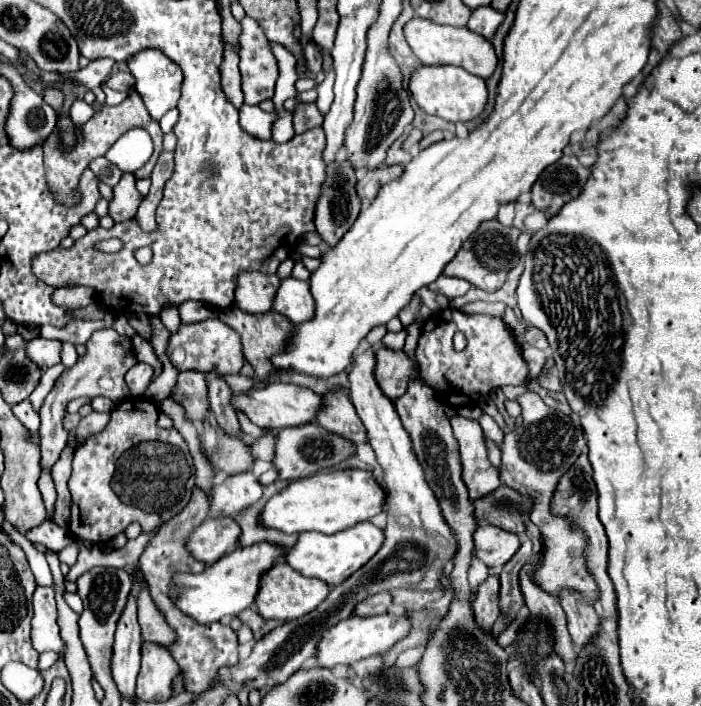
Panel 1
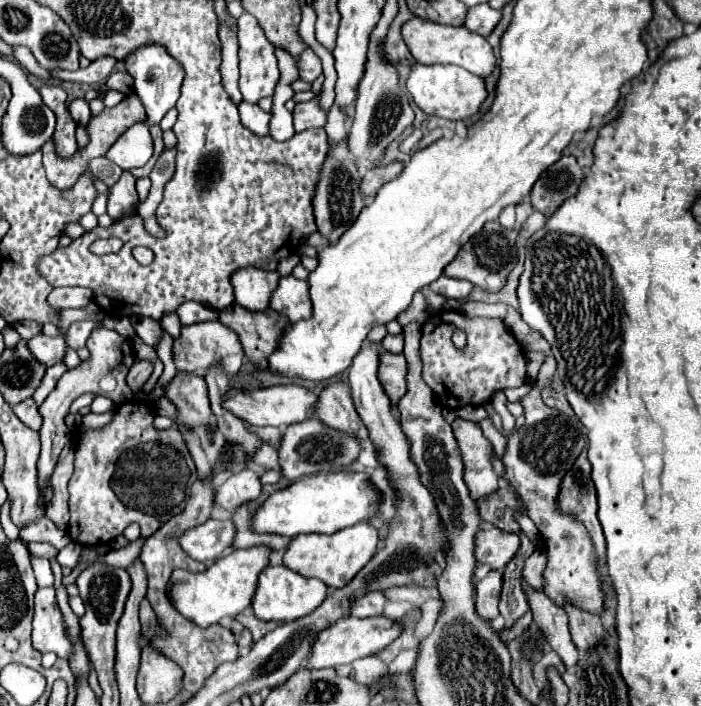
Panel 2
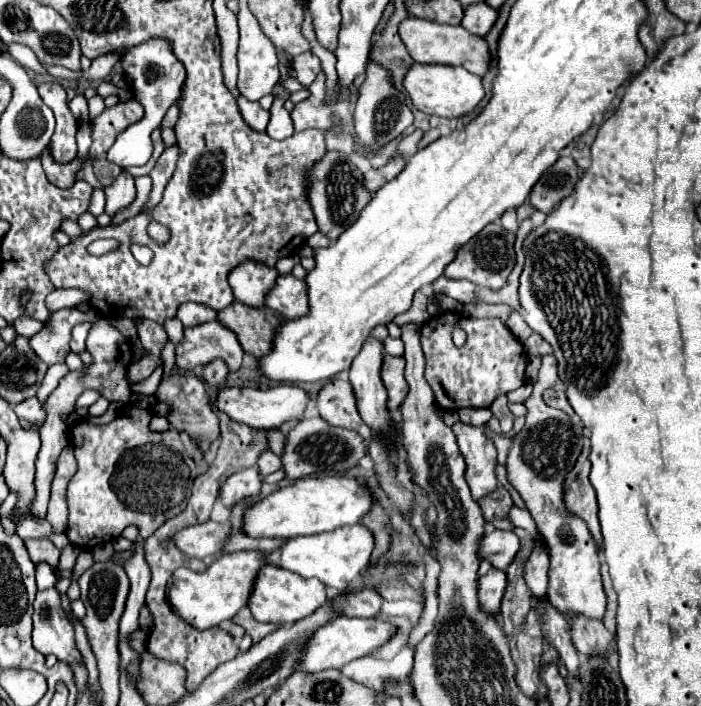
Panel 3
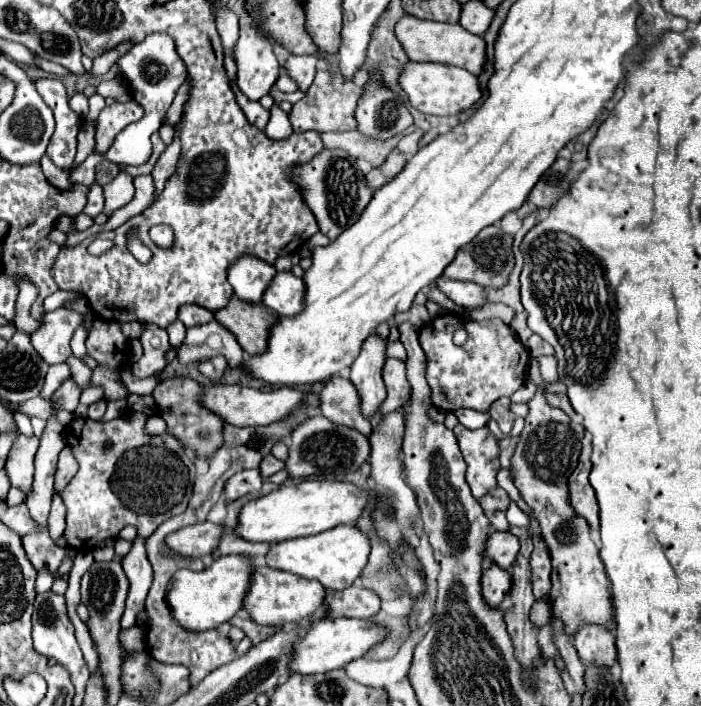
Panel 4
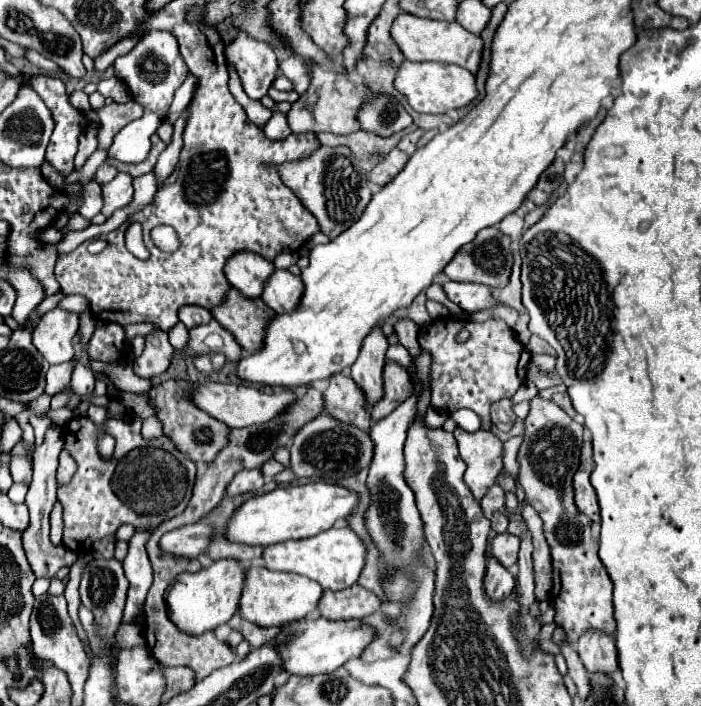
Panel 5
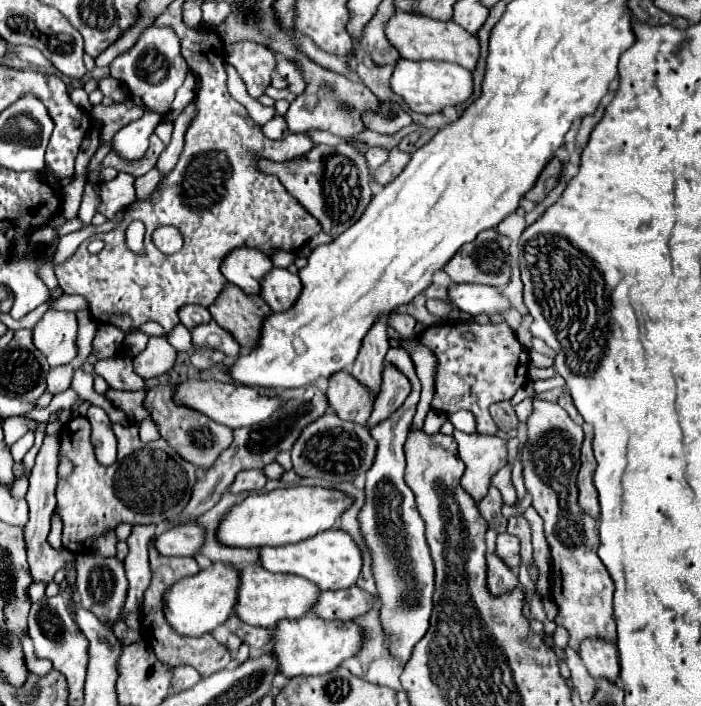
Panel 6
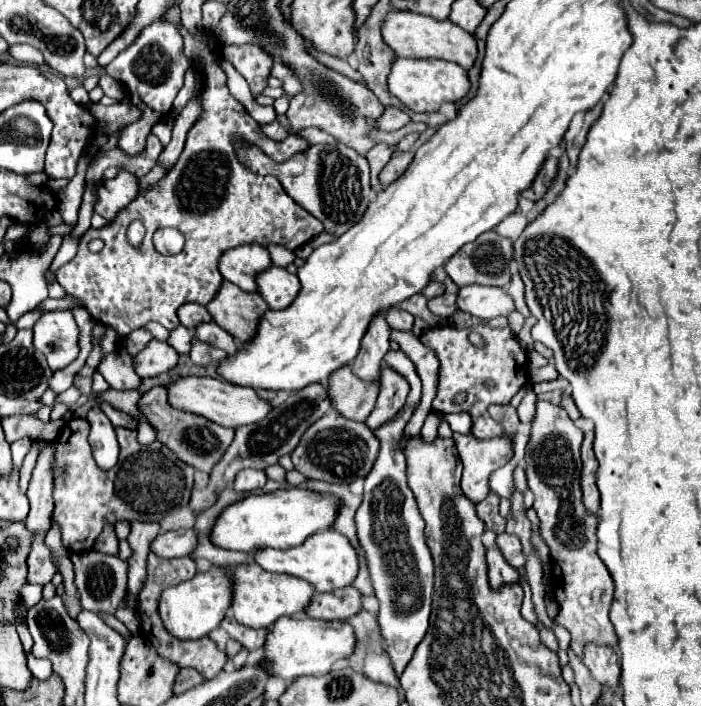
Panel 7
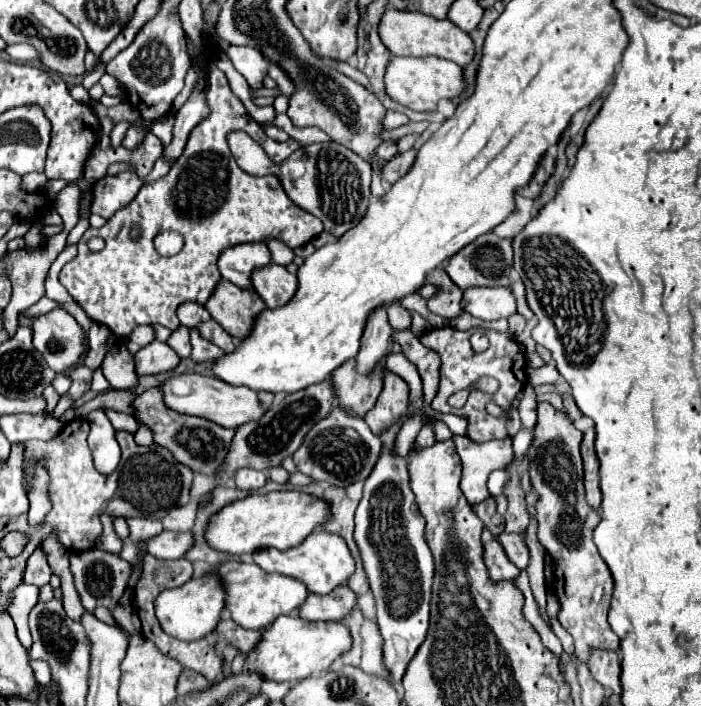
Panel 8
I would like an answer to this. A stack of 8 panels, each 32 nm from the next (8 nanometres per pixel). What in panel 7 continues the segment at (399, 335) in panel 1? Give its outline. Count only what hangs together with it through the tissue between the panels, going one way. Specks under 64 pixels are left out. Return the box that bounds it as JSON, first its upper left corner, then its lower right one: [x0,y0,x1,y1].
[356,350,434,676]

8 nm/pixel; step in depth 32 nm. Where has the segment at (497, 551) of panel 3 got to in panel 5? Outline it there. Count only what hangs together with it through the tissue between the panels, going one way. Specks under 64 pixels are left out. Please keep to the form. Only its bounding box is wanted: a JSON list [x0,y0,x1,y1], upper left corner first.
[492,534,520,570]

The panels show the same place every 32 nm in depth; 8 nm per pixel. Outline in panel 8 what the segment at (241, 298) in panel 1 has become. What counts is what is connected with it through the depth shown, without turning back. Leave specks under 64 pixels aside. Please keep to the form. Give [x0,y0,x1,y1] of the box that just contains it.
[218,242,272,288]

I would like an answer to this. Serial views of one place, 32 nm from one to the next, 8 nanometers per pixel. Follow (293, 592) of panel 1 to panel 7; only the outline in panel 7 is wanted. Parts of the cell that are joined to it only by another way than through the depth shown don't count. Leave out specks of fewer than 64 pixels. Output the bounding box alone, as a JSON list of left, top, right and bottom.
[226,562,314,628]

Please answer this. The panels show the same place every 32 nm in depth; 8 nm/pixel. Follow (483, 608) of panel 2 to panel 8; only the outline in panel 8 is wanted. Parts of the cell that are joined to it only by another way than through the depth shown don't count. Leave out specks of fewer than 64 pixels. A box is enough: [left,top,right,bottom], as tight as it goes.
[484,536,520,580]

